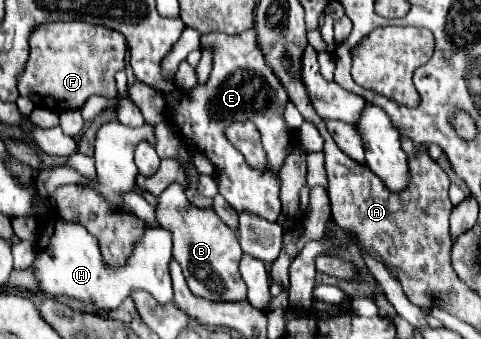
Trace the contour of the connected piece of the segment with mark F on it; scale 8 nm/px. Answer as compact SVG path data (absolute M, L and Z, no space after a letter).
M87 22L41 24L41 28L33 28L33 36L29 38L29 58L25 62L23 72L17 76L19 94L31 98L37 108L49 108L57 114L81 108L93 94L113 98L117 96L115 74L125 68L125 52L127 52L125 38L119 32L109 30L105 26L93 26Z

